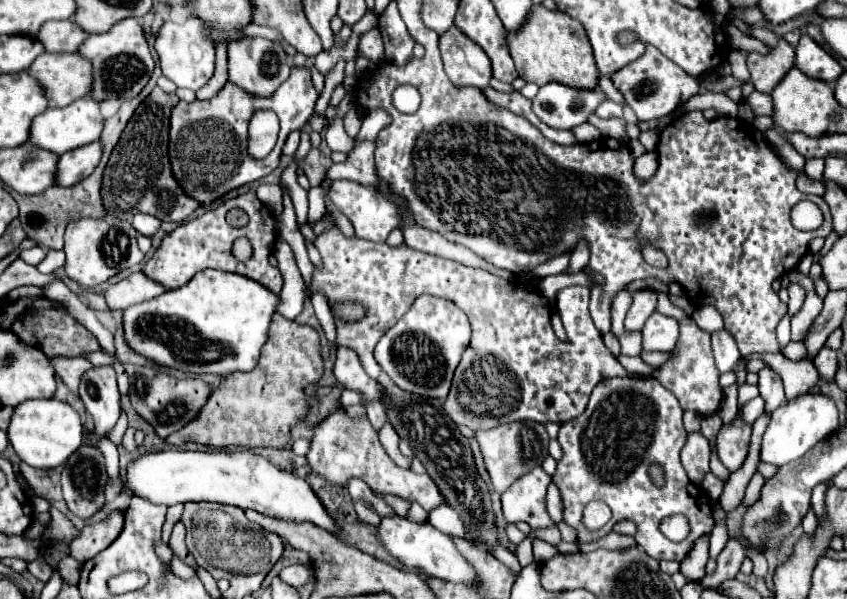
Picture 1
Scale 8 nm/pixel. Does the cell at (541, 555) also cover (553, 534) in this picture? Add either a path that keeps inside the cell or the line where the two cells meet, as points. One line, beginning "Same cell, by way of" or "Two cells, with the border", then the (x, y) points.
Two cells, with the border (533, 536), (539, 537), (540, 539), (543, 539), (544, 541), (547, 541), (548, 543), (555, 545)

